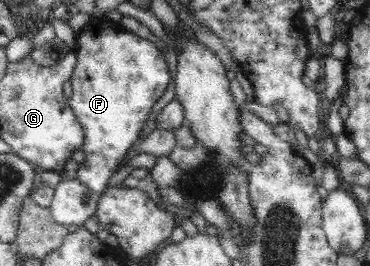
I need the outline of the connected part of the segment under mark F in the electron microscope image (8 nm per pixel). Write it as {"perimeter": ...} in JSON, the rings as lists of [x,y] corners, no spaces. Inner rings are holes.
{"perimeter":[[[94,17],[76,39],[78,64],[73,72],[72,94],[68,101],[85,132],[82,147],[85,161],[79,165],[76,179],[102,194],[127,151],[139,139],[151,107],[165,93],[173,77],[167,70],[163,51],[155,43],[125,30],[120,23]]]}

